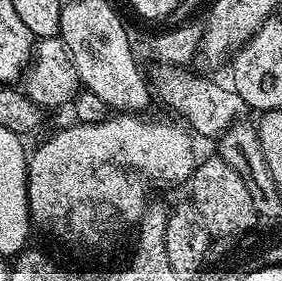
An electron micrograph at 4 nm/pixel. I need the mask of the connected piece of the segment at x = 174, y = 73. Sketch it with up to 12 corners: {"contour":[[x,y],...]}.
{"contour":[[156,67],[151,86],[210,140],[246,113],[228,85]]}

